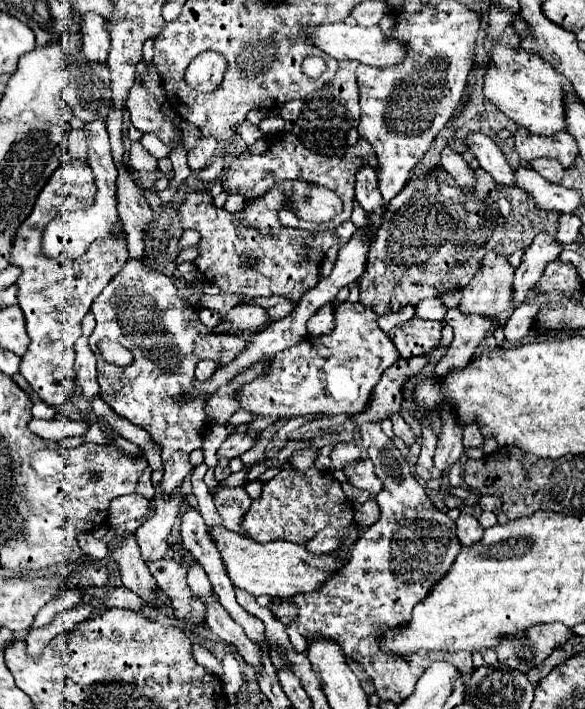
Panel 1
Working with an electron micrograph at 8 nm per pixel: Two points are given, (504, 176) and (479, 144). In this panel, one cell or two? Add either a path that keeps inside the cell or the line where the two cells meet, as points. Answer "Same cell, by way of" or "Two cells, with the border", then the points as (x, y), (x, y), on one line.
Same cell, by way of (493, 158)

